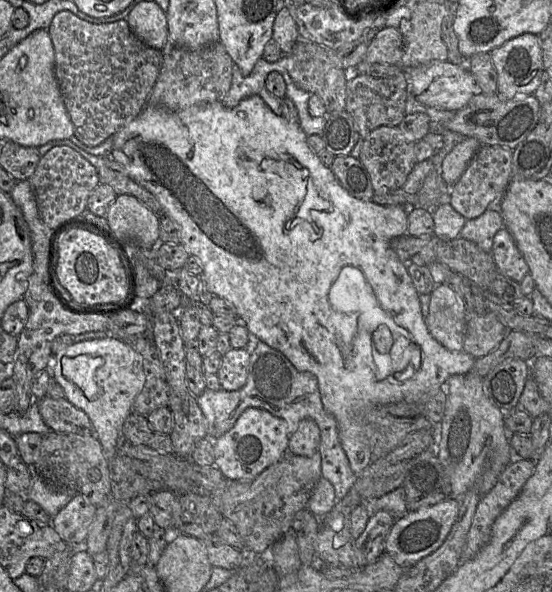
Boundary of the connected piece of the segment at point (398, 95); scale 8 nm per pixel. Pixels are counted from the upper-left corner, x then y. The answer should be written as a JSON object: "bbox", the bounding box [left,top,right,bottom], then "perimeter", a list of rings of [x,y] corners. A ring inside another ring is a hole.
{"bbox":[346,72,407,139],"perimeter":[[[400,72],[387,78],[359,74],[346,84],[346,111],[352,116],[355,129],[365,139],[380,126],[398,126],[405,117],[407,76]]]}

